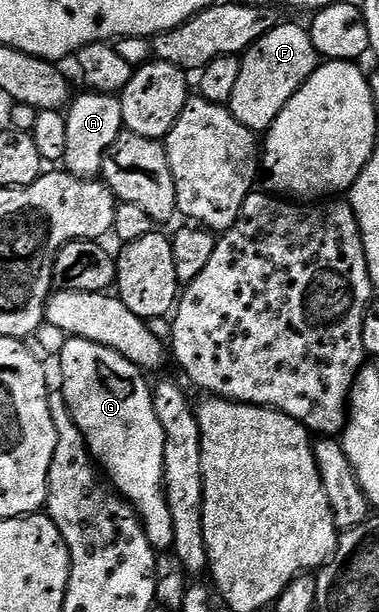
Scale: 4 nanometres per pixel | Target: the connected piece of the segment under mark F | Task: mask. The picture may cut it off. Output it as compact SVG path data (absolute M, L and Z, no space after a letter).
M281 21L275 29L252 43L249 50L240 56L240 61L239 82L227 106L235 121L242 123L248 131L265 133L275 117L283 113L283 105L287 105L287 101L291 101L291 97L295 97L297 90L305 84L307 77L311 77L319 65L319 56L304 26Z

